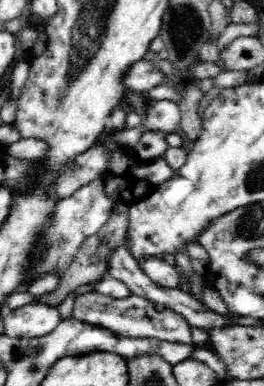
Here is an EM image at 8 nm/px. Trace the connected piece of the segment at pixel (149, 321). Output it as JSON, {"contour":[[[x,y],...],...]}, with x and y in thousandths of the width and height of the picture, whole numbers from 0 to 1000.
{"contour":[[[360,754],[303,759],[284,772],[269,813],[311,834],[409,850],[462,870],[591,876],[636,886],[727,883],[727,845],[686,813],[508,759],[473,775],[443,775]]]}

